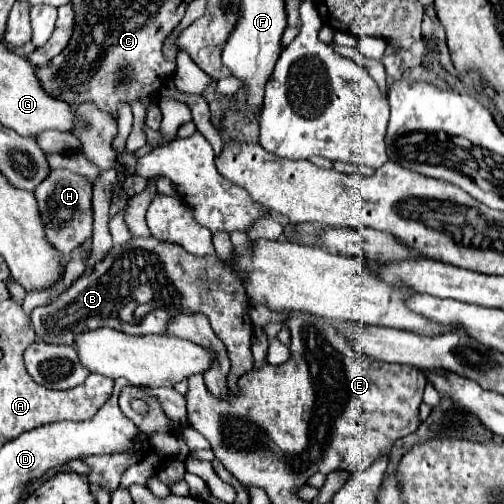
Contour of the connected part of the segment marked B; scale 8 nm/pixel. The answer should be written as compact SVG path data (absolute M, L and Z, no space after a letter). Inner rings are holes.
M135 236L123 246L113 246L101 262L95 262L89 272L79 276L49 304L37 306L31 322L39 340L73 346L77 334L105 326L133 336L161 334L173 314L189 310L201 310L209 318L213 332L223 340L231 360L229 388L237 392L237 380L255 366L251 351L253 324L241 280L215 254L197 258L181 246L155 236ZM153 286L157 286L157 292Z

